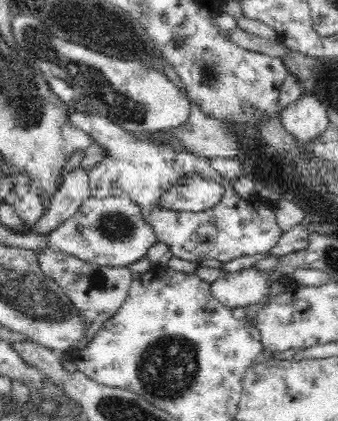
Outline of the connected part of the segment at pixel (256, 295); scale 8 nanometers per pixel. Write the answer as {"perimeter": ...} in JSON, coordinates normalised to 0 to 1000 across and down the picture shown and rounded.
{"perimeter":[[[737,634],[675,646],[624,672],[627,701],[680,734],[784,713],[802,679],[802,646]]]}

